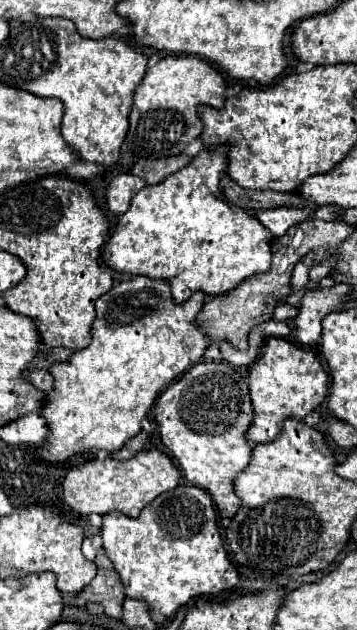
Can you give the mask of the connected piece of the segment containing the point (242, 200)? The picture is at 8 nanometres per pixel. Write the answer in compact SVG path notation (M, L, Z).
M228 174L222 178L222 190L226 194L226 198L246 210L266 210L266 208L274 208L274 206L294 206L294 208L302 208L306 205L300 200L299 195L274 192L274 190L248 190L242 188L240 184L236 184Z

